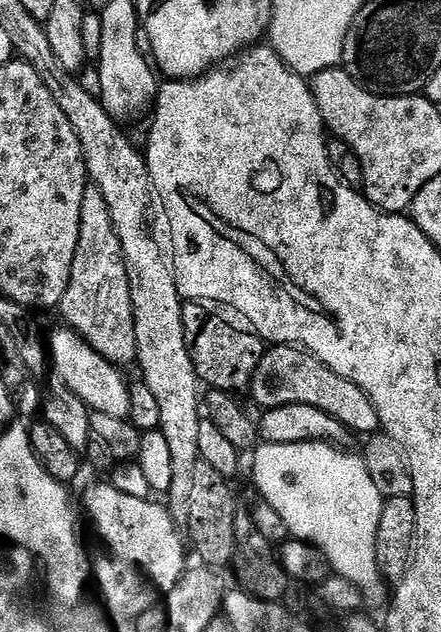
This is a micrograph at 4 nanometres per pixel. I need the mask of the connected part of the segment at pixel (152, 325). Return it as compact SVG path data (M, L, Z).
M67 82L61 90L61 101L65 116L78 130L83 158L87 162L87 172L92 183L99 185L103 192L106 209L109 211L111 223L119 235L123 245L123 257L127 259L127 275L131 280L131 299L135 308L135 346L137 349L137 366L143 369L142 379L147 381L157 392L157 400L161 404L161 429L169 444L173 456L173 482L170 497L183 499L193 490L193 478L196 476L196 465L201 461L198 446L198 434L201 432L201 379L191 358L191 347L183 323L184 297L179 292L175 275L175 245L173 244L173 224L163 199L155 188L155 182L147 167L146 157L123 135L124 127L115 122L103 109L102 101L94 97L87 98L87 90L75 82Z

